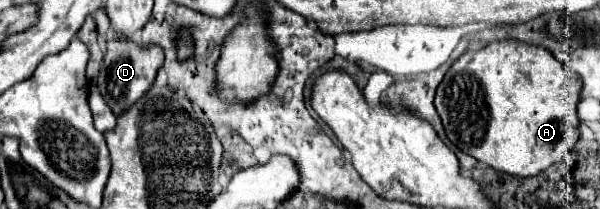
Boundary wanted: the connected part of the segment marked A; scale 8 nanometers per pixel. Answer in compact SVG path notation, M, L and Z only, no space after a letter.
M502 39L502 41L494 41L490 43L488 47L480 49L480 51L466 51L450 69L448 73L444 75L444 79L440 81L438 89L436 89L436 99L434 99L434 105L436 105L436 111L442 119L442 125L444 125L444 131L446 131L446 137L452 141L452 145L456 145L458 149L462 149L466 155L474 157L476 161L492 167L494 171L502 171L502 173L508 173L508 175L514 175L514 177L534 177L542 171L546 171L550 165L554 165L556 161L560 161L578 141L578 113L576 113L576 107L578 107L578 91L580 91L580 79L566 67L562 65L550 51L542 49L542 47L534 47L534 45L524 45L524 43L518 43L514 39Z

